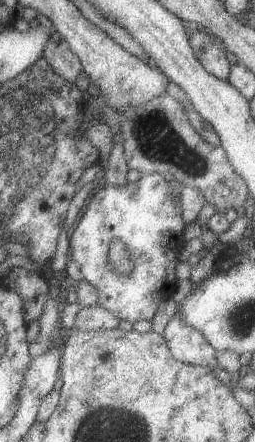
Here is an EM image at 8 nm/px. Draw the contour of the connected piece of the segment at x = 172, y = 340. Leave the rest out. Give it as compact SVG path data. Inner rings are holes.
M180 314L170 319L165 330L164 338L168 341L172 354L180 361L189 365L202 365L210 370L219 367L216 353L200 331L186 326L181 321Z

